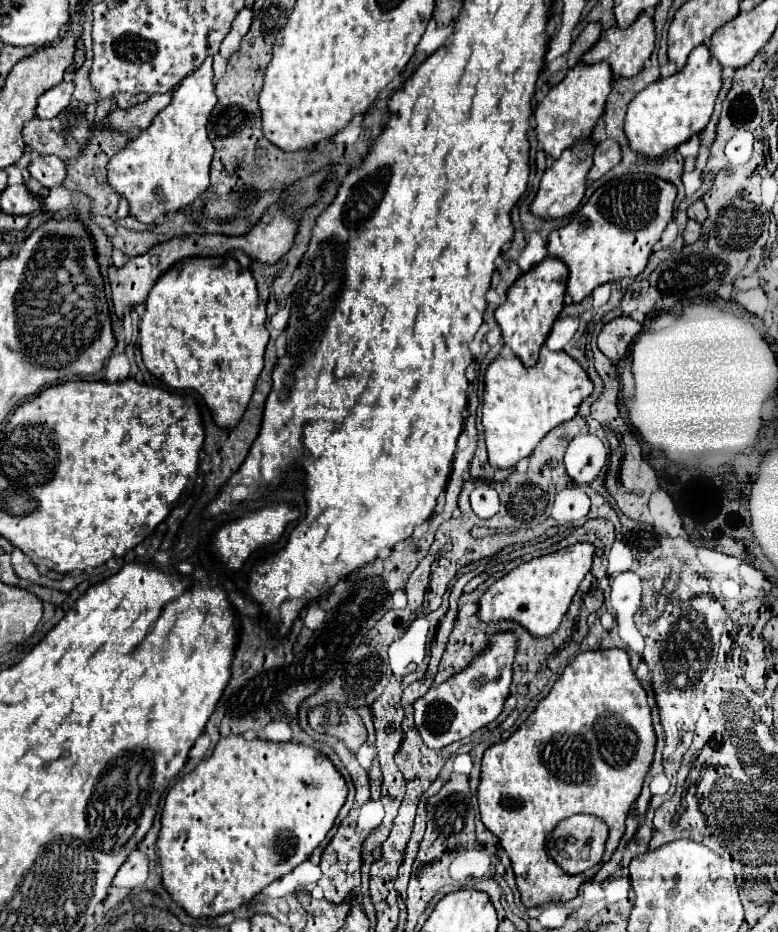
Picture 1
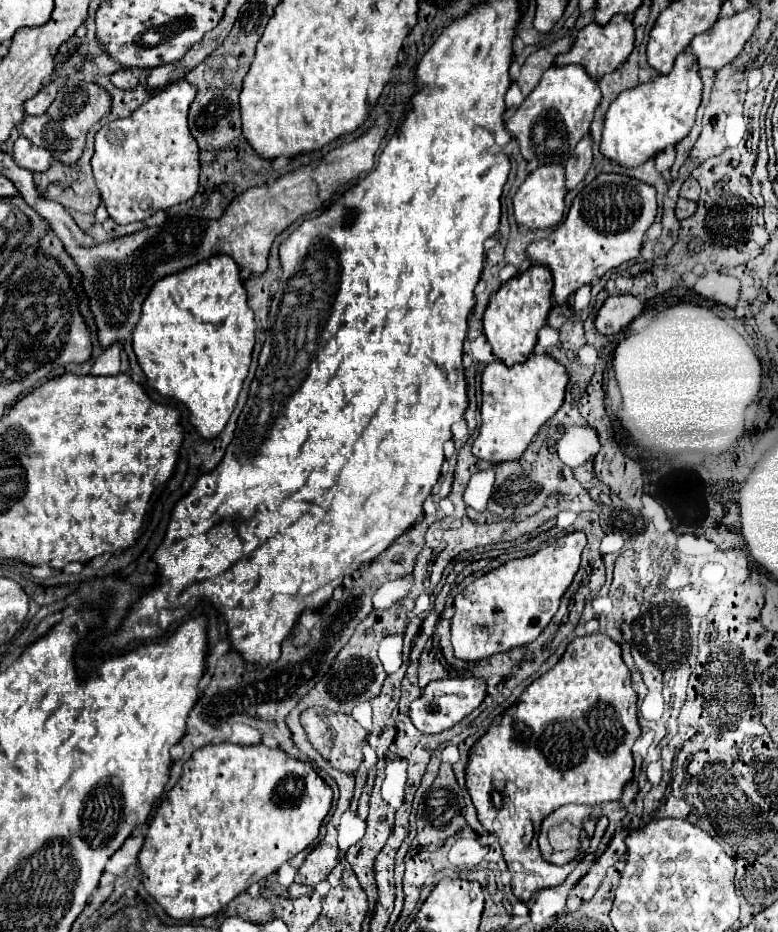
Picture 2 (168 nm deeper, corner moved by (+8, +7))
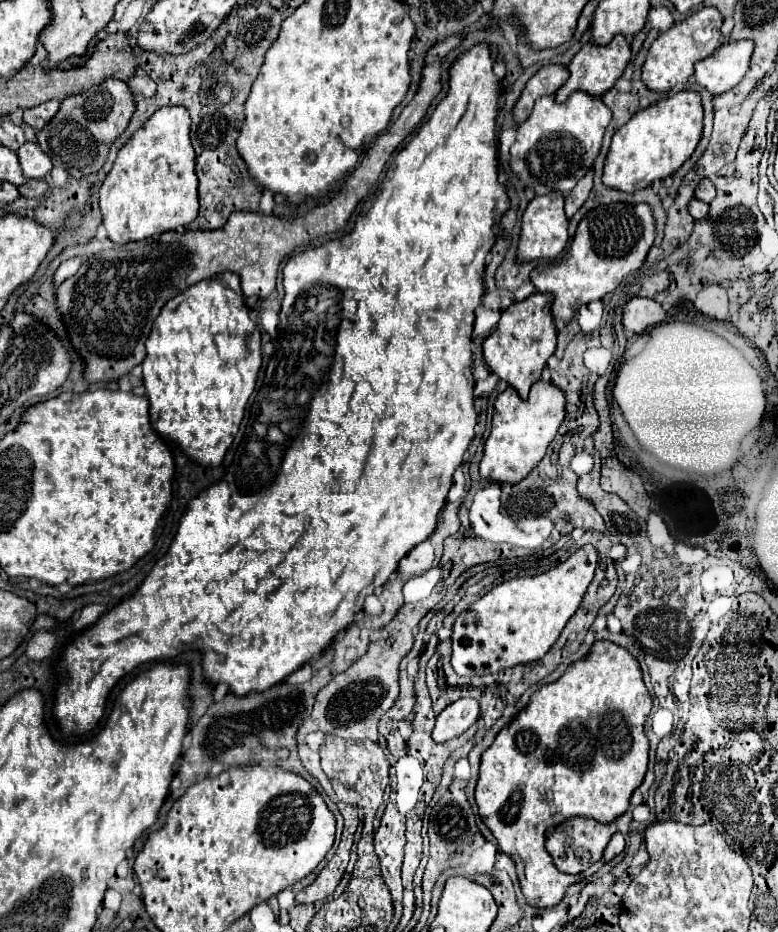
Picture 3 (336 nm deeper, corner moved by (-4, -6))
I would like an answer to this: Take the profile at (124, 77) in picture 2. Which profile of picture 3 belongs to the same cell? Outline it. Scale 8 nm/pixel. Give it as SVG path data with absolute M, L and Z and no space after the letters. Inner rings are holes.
M144 73L134 75L128 81L128 87L134 93L134 97L152 97L156 93L156 83L148 75L144 75Z

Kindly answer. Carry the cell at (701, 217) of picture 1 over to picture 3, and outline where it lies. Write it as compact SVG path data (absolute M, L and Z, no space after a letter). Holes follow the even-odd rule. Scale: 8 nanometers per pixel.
M702 179L700 185L698 185L698 189L696 189L696 199L700 199L700 201L704 201L704 203L710 205L714 201L714 197L716 197L714 185L708 179Z

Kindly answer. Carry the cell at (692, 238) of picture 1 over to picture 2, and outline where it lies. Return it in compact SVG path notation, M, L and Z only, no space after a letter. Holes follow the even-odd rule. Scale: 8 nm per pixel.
M678 198L678 202L676 202L676 218L678 220L684 220L684 218L692 216L694 210L696 210L696 202L686 200L686 198Z

